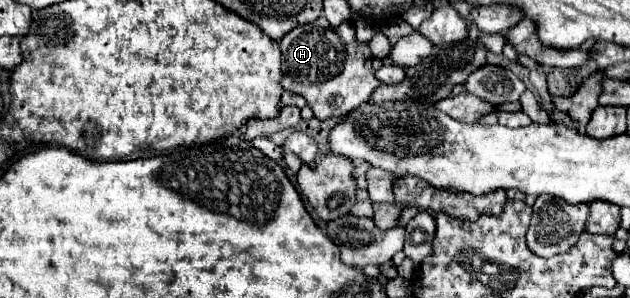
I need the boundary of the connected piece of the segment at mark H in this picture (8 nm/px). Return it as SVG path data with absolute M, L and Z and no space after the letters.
M320 16L310 24L296 26L280 40L282 88L306 98L318 120L340 118L358 108L382 84L372 70L372 52L354 38L354 26L342 22L338 28Z

